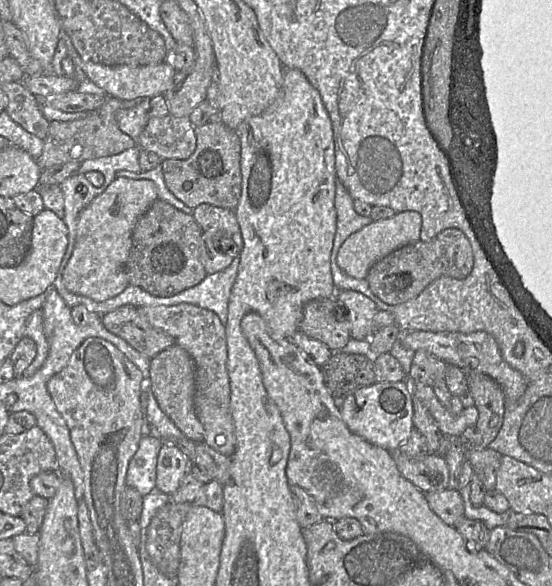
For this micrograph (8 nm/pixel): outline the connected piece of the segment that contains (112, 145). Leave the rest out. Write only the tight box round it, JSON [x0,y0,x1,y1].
[36,97,139,170]

